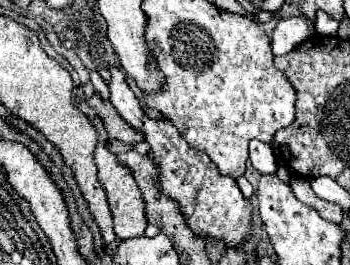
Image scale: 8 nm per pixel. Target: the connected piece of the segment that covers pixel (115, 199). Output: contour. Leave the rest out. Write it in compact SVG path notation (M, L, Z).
M97 144L97 148L95 148L95 166L99 170L99 182L107 194L109 210L113 216L113 230L115 230L117 238L125 240L125 238L141 236L147 228L147 218L143 216L143 198L139 196L139 186L135 184L131 172L127 172L127 168L123 168L123 164L119 164L117 156L111 154L105 148L105 144Z

